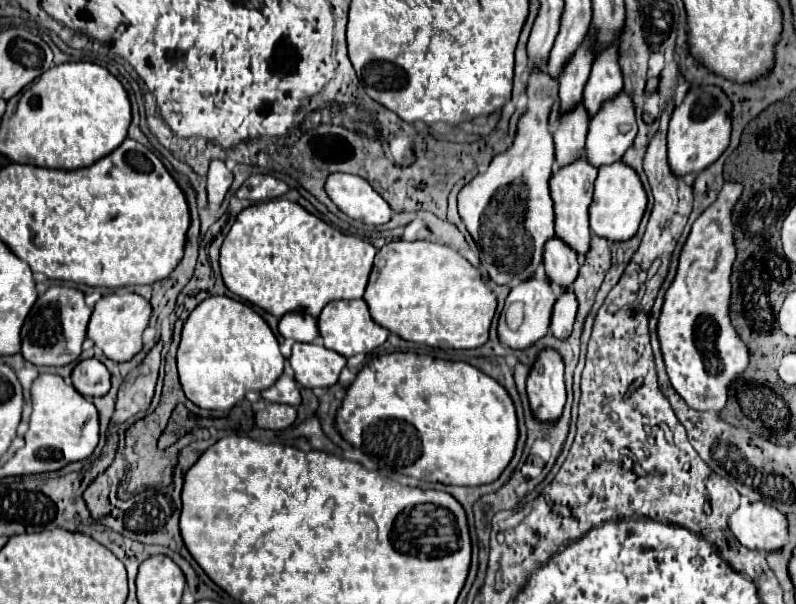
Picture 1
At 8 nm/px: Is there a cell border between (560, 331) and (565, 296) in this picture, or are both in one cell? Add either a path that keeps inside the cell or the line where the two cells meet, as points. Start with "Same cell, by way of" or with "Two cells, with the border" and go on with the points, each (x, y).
Same cell, by way of (566, 314)

